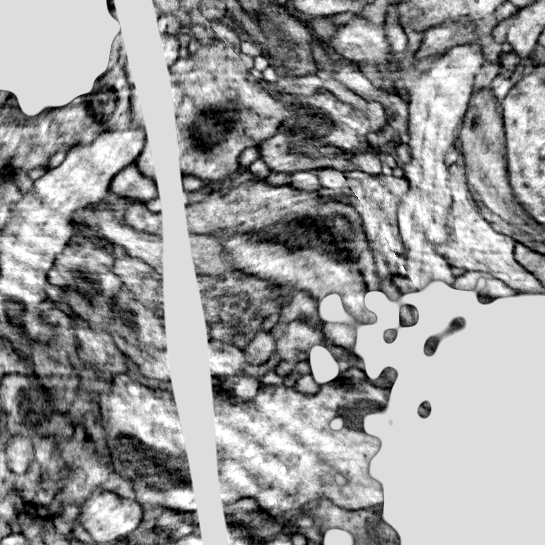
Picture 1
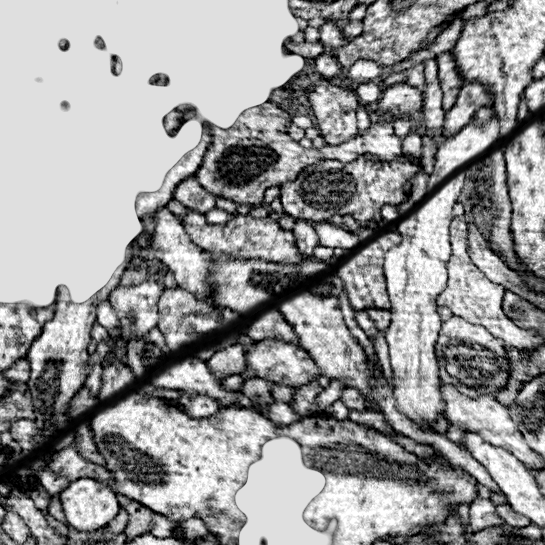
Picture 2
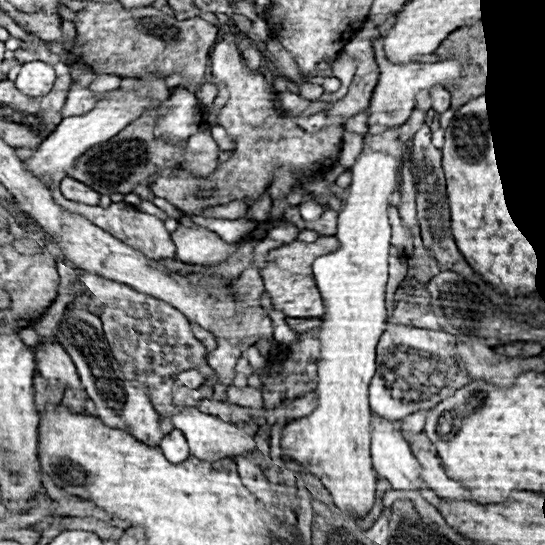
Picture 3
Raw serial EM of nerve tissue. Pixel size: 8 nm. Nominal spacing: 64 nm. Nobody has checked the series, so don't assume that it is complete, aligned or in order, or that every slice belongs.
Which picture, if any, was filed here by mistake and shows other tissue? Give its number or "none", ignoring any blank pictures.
none

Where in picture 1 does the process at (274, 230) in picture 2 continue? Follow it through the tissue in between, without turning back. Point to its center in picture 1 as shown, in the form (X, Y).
(247, 207)

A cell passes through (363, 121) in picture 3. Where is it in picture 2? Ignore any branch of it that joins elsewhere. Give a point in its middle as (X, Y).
(471, 98)

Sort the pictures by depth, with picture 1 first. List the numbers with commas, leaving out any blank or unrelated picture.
1, 2, 3

